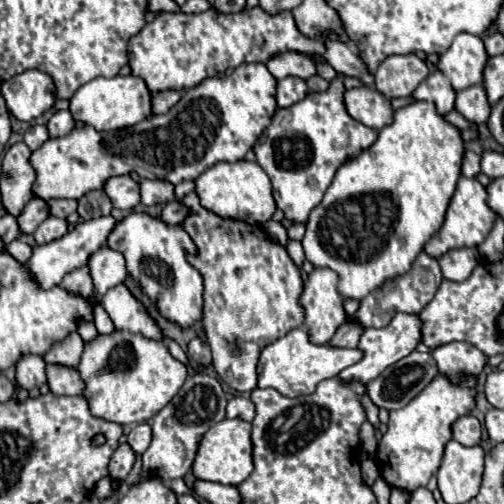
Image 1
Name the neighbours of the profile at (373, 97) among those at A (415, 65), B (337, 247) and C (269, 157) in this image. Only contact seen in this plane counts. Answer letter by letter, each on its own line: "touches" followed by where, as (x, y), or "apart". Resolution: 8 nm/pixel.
A: touches (380, 92)
B: touches (390, 124)
C: touches (353, 117)

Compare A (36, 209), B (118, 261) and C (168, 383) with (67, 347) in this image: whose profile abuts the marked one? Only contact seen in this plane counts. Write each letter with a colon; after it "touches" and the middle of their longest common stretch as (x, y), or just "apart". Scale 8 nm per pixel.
A: apart
B: apart
C: touches (81, 355)

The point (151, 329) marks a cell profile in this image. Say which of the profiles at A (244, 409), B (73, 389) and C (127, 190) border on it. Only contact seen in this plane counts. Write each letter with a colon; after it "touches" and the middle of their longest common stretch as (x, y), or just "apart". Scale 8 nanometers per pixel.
A: apart
B: apart
C: apart

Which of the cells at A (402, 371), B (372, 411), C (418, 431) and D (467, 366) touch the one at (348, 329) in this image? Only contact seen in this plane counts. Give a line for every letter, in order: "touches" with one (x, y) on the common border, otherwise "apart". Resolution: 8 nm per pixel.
A: apart
B: apart
C: apart
D: apart

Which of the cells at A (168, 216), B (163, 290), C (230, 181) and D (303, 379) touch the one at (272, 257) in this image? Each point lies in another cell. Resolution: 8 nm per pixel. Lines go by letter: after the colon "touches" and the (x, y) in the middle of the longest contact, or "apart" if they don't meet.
A: touches (186, 209)
B: touches (194, 267)
C: touches (221, 215)
D: touches (268, 345)

